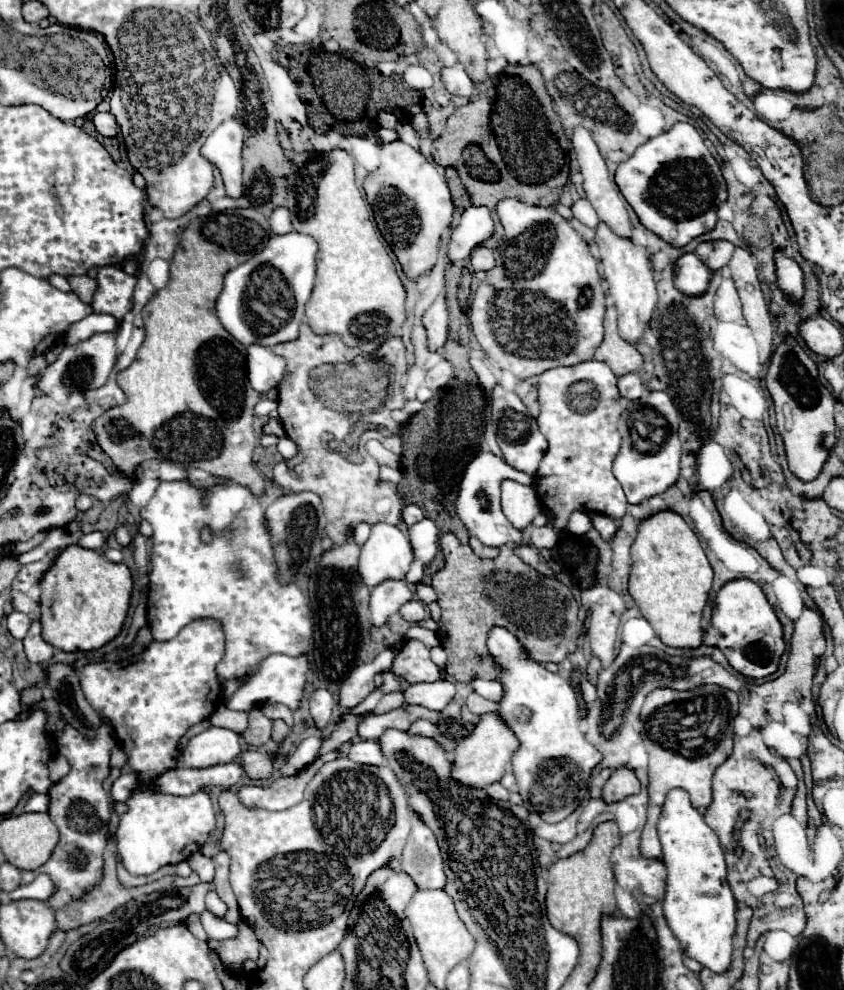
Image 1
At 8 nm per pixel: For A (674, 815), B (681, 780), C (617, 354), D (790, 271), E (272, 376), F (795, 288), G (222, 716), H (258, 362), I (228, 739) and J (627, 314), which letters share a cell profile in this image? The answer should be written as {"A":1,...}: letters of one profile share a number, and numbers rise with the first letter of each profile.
{"A":1,"B":2,"C":3,"D":4,"E":5,"F":4,"G":6,"H":5,"I":7,"J":8}

